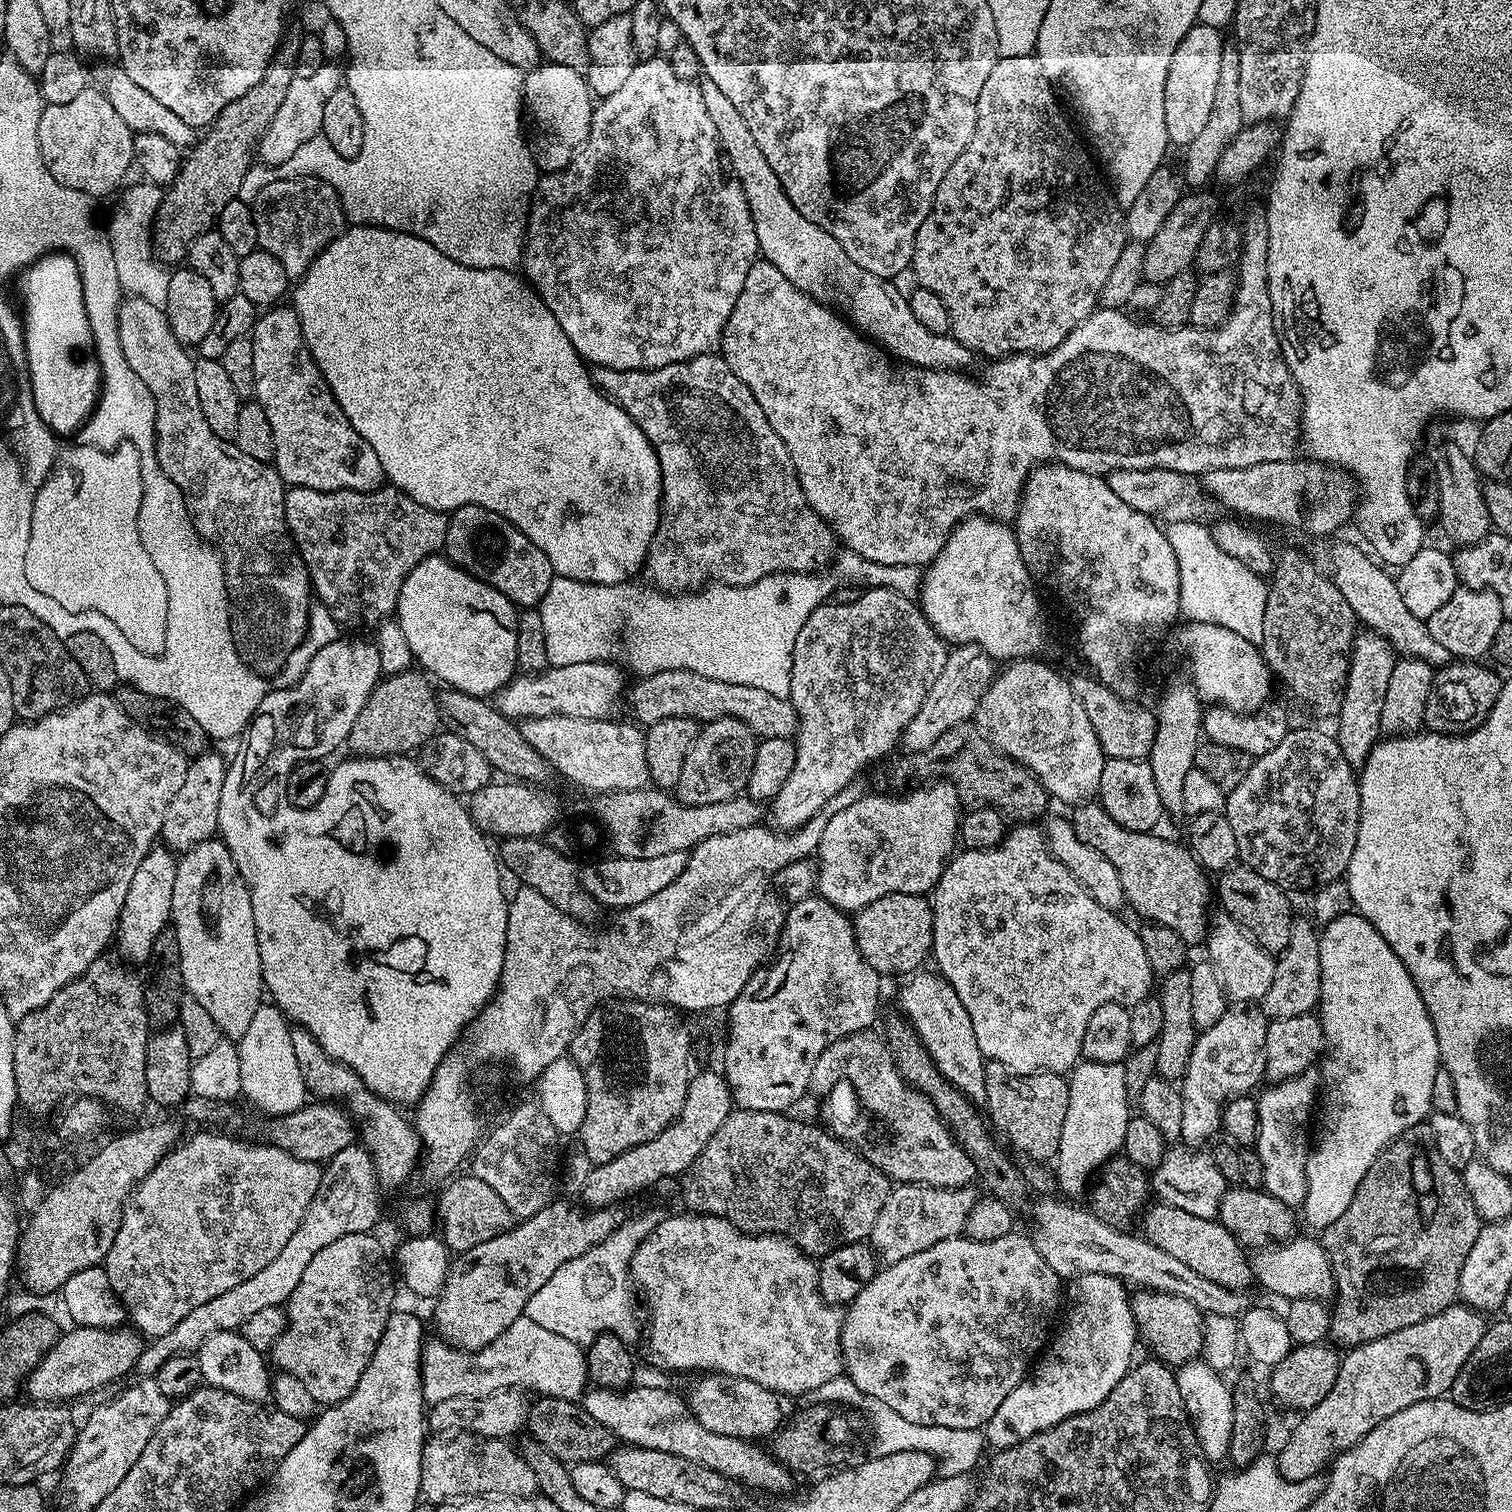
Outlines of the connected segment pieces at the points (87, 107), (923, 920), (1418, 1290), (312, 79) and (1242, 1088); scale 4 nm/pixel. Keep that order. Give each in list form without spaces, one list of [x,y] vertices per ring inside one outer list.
[[[90,86],[65,105],[47,104],[39,118],[39,146],[44,165],[62,186],[95,198],[112,191],[135,157],[135,137],[115,113],[104,92]]]
[[[886,894],[855,913],[852,929],[862,958],[881,977],[888,978],[891,972],[912,974],[932,948],[932,905],[924,896]]]
[[[1429,1125],[1406,1129],[1366,1170],[1366,1178],[1354,1190],[1354,1198],[1350,1198],[1342,1216],[1323,1229],[1322,1243],[1331,1260],[1331,1271],[1336,1271],[1336,1288],[1340,1291],[1340,1301],[1334,1304],[1332,1313],[1331,1339],[1343,1346],[1365,1344],[1445,1312],[1457,1303],[1458,1274],[1481,1227],[1463,1175],[1438,1154]]]
[[[326,62],[314,74],[306,78],[295,76],[290,82],[290,90],[286,90],[286,98],[282,98],[282,106],[258,137],[258,156],[268,164],[287,165],[294,153],[300,151],[302,145],[321,135],[322,113],[326,102],[333,96],[334,90],[342,87],[342,72],[335,63]]]
[[[1232,1006],[1214,1022],[1214,1026],[1203,1029],[1197,1035],[1196,1045],[1190,1054],[1188,1073],[1182,1081],[1182,1134],[1180,1140],[1193,1150],[1203,1149],[1204,1143],[1222,1128],[1224,1107],[1229,1100],[1251,1093],[1252,1087],[1264,1076],[1264,1047],[1266,1046],[1266,1030],[1269,1017],[1263,1011],[1252,1006]]]

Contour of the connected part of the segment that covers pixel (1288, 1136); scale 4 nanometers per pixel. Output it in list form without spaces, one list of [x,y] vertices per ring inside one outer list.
[[[1315,1067],[1307,1068],[1289,1080],[1273,1083],[1256,1100],[1258,1131],[1255,1133],[1256,1156],[1260,1159],[1260,1168],[1264,1171],[1262,1187],[1274,1198],[1290,1206],[1304,1203],[1306,1178],[1304,1167],[1308,1161],[1310,1144],[1304,1141],[1304,1132],[1300,1127],[1308,1120],[1312,1112],[1312,1103],[1317,1103],[1322,1088],[1322,1077]]]

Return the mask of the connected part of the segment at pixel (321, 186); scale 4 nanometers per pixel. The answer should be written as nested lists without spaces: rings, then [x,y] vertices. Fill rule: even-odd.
[[[293,175],[287,179],[270,181],[250,207],[259,251],[274,254],[290,278],[299,278],[308,273],[308,267],[322,255],[326,245],[344,231],[346,213],[340,205],[340,195],[325,180]]]

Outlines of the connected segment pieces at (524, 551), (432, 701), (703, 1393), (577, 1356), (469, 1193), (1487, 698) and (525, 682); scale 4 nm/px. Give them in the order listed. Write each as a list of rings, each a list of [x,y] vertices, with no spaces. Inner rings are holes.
[[[467,504],[455,509],[448,516],[448,529],[444,539],[443,555],[457,564],[461,570],[468,572],[471,576],[477,576],[483,584],[498,589],[500,593],[513,604],[521,609],[537,607],[546,598],[546,590],[550,590],[550,582],[554,579],[554,573],[550,566],[550,558],[526,538],[512,525],[505,516],[499,516],[497,512],[486,510],[482,506]]]
[[[420,670],[399,672],[393,676],[384,676],[370,694],[366,706],[362,706],[362,714],[354,718],[354,726],[350,726],[350,734],[346,741],[353,757],[357,756],[402,756],[415,753],[429,738],[437,735],[441,727],[442,709],[437,689],[428,685],[429,677]]]
[[[717,1371],[701,1376],[704,1377],[689,1386],[686,1399],[692,1413],[708,1430],[741,1436],[744,1440],[752,1442],[757,1439],[755,1436],[770,1435],[771,1437],[779,1433],[789,1417],[793,1415],[793,1397],[770,1390],[750,1378],[728,1376],[724,1372]]]
[[[527,1314],[515,1320],[509,1328],[494,1342],[475,1351],[453,1347],[439,1338],[429,1339],[424,1345],[424,1359],[420,1363],[420,1381],[424,1391],[425,1401],[429,1405],[442,1402],[448,1397],[458,1394],[467,1396],[491,1396],[493,1392],[505,1390],[520,1390],[530,1386],[541,1395],[562,1397],[570,1400],[579,1397],[586,1389],[590,1373],[588,1371],[587,1353],[578,1343],[570,1339],[565,1333],[556,1332],[552,1328],[544,1327]]]
[[[471,1174],[459,1176],[452,1178],[457,1180],[447,1181],[449,1184],[444,1192],[444,1233],[442,1233],[449,1249],[456,1254],[478,1246],[482,1242],[490,1242],[490,1238],[508,1232],[518,1223],[510,1206],[506,1206],[506,1202],[498,1196],[497,1191],[488,1186],[482,1178]]]
[[[1460,658],[1443,665],[1433,675],[1430,698],[1424,711],[1424,724],[1431,731],[1443,732],[1446,736],[1473,732],[1490,714],[1494,702],[1498,702],[1502,676],[1495,667],[1479,668],[1476,664],[1479,663]]]
[[[595,660],[574,662],[574,666],[549,667],[539,674],[520,674],[508,681],[495,693],[494,704],[503,716],[509,718],[531,718],[533,716],[569,716],[583,720],[603,720],[613,715],[616,703],[624,692],[624,676],[615,668],[615,663]]]

